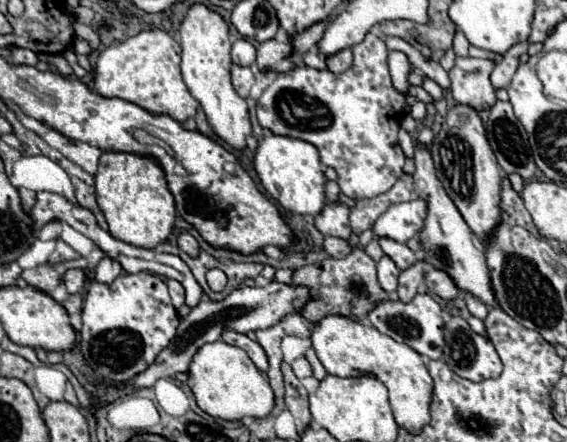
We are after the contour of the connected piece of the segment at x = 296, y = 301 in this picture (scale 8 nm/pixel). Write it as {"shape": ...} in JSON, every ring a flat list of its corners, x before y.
{"shape":[[270,281,266,287,242,285,242,287,234,289,224,301,202,301,196,309,192,309,180,321,176,337,170,341,170,345,166,349,160,351,160,355,154,359,154,363,150,367,146,367,142,373,134,375,128,383,110,381,108,385,110,387,128,387,128,385,134,385,134,387,154,387,154,383,158,379,162,379,162,377,170,379,178,371,188,371,192,355,198,351,198,347,202,347,204,343,218,341,224,325,230,325,238,333,268,329,268,327,276,325,278,321,282,321,286,315,300,313,310,299,312,299,312,295,310,295,310,289,306,285,294,285,294,283,286,285,286,283]]}

